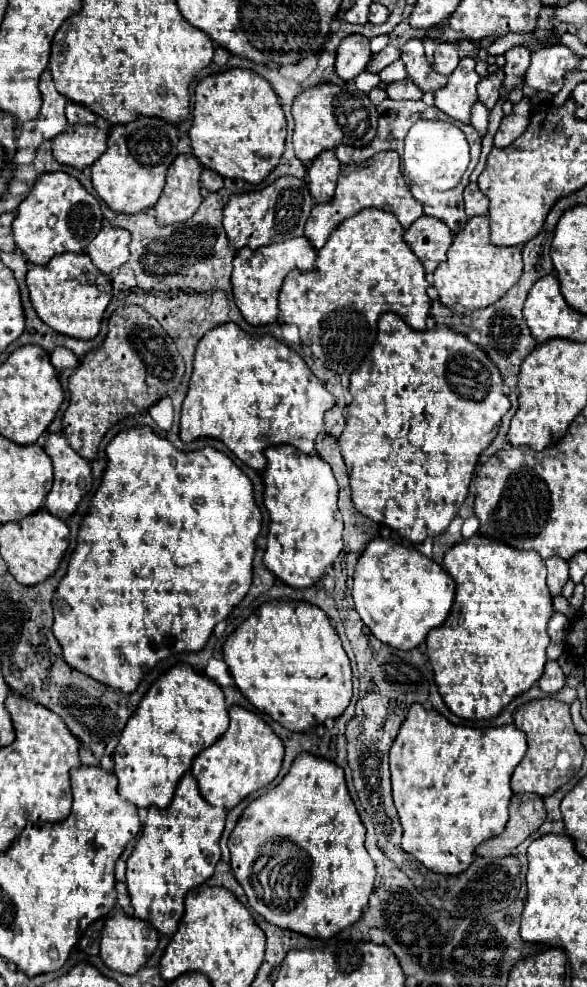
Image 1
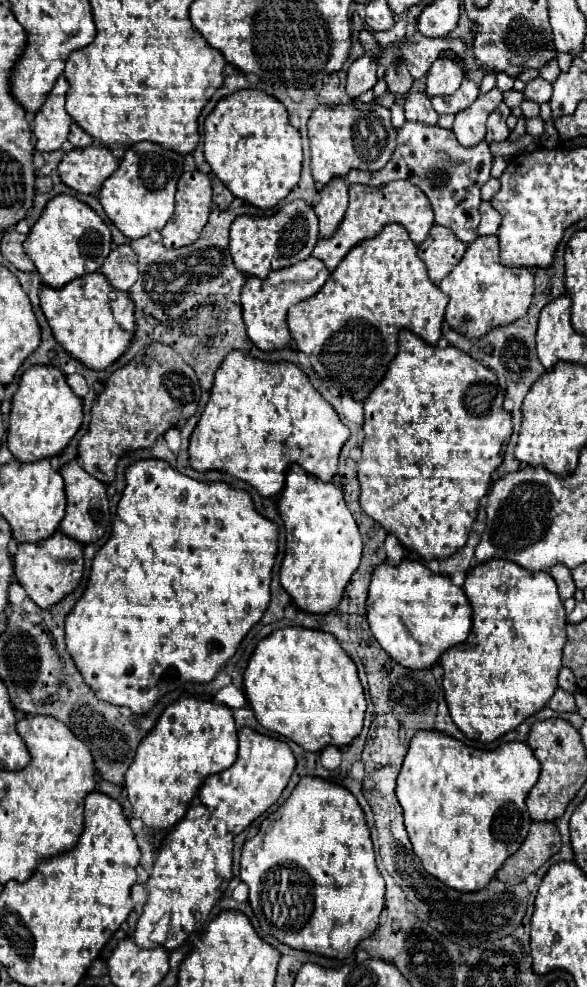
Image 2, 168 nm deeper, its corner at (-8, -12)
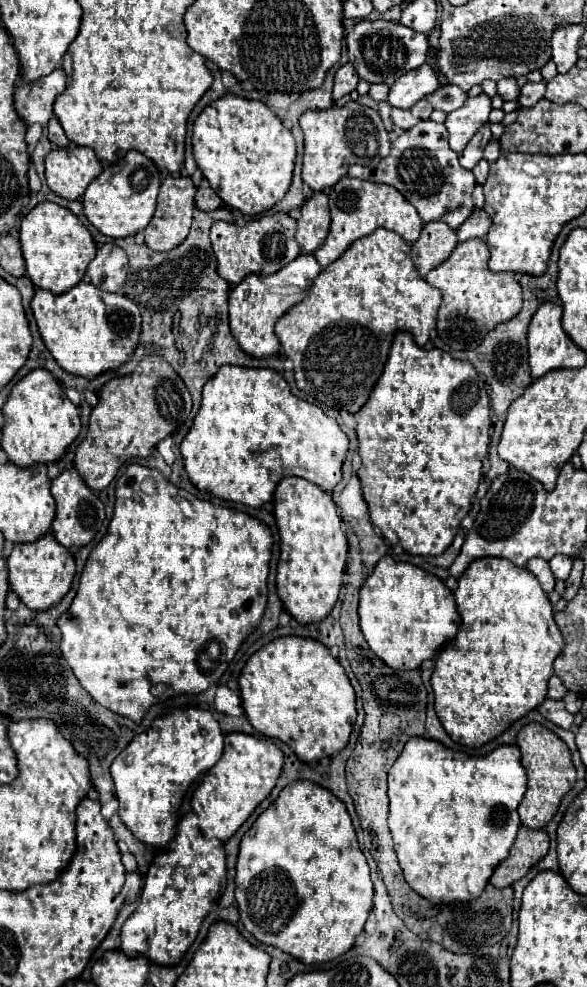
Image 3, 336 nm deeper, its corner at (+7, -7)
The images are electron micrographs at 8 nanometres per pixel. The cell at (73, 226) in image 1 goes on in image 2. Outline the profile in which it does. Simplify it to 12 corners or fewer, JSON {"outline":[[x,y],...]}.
{"outline":[[58,194],[24,252],[44,284],[96,272],[112,234],[88,204]]}

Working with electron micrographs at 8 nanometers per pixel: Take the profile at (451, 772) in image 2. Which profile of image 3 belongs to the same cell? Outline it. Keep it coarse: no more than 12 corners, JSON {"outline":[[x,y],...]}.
{"outline":[[411,737],[389,771],[407,883],[481,895],[521,827],[517,745]]}

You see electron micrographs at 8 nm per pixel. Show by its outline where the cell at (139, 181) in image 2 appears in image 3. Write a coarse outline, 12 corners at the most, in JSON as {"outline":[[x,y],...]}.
{"outline":[[129,151],[83,193],[107,237],[143,231],[161,173]]}

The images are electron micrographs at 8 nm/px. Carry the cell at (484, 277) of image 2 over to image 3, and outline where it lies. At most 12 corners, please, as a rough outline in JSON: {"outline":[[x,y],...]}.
{"outline":[[467,239],[425,281],[443,291],[437,333],[477,349],[517,315],[521,285]]}

